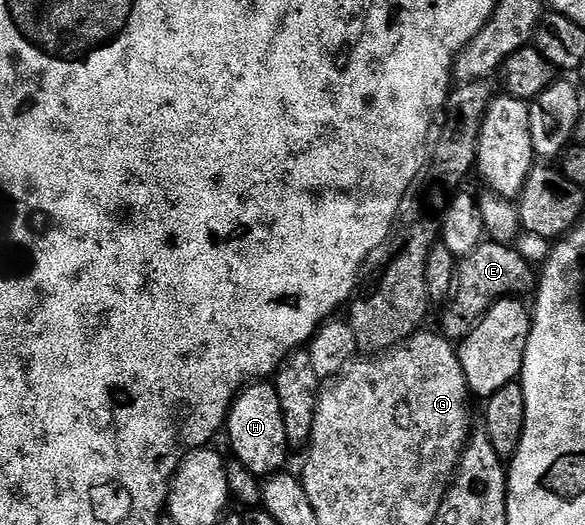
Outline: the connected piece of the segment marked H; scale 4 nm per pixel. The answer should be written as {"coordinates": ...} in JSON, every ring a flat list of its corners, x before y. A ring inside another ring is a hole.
{"coordinates":[[254,382,242,391,229,409,227,433,233,447,236,463,258,478,268,478,286,467,285,459,291,455,287,442,287,430,283,426,283,410,279,406,279,394,269,382]]}

